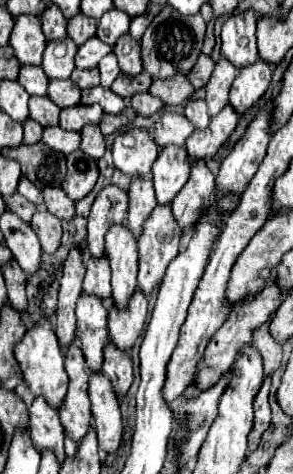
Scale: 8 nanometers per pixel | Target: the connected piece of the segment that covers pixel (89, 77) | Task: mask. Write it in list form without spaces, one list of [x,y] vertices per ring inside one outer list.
[[[75,69],[71,79],[81,87],[81,89],[91,89],[91,87],[97,87],[99,85],[99,75],[97,75],[97,69],[93,71],[81,71],[81,69]]]

